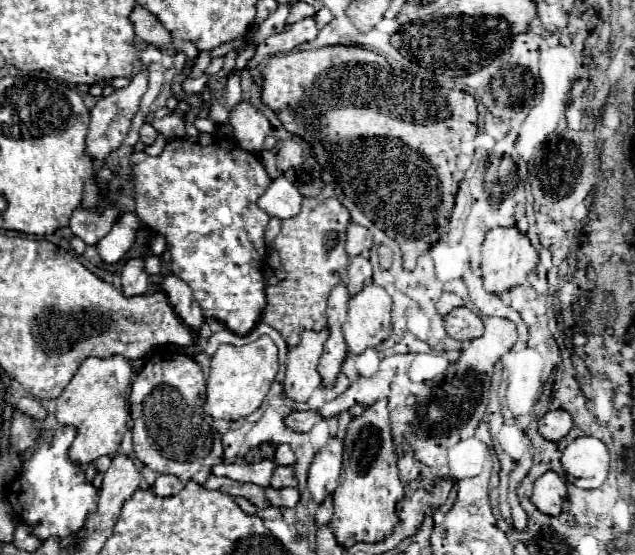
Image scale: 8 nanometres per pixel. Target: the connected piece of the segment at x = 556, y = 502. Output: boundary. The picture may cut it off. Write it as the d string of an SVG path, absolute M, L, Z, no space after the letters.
M547 471L535 481L531 501L541 513L559 515L563 511L565 499L567 499L565 481L555 471Z

